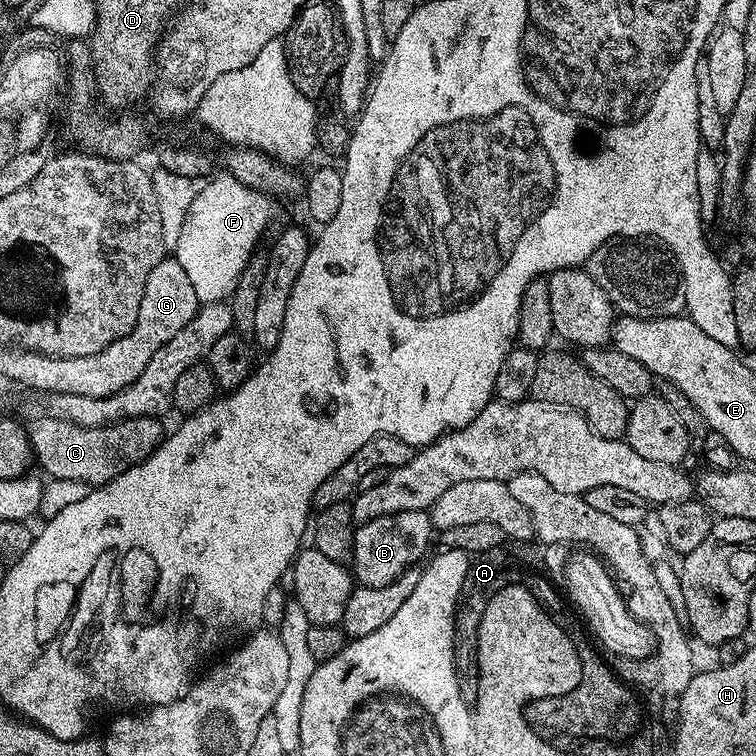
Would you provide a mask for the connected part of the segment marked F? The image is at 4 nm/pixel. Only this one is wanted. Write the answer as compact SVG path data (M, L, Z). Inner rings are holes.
M221 175L205 183L194 198L174 251L174 259L186 270L201 305L218 304L231 297L238 274L257 251L256 243L275 218L278 205L268 193L243 185L232 175Z

